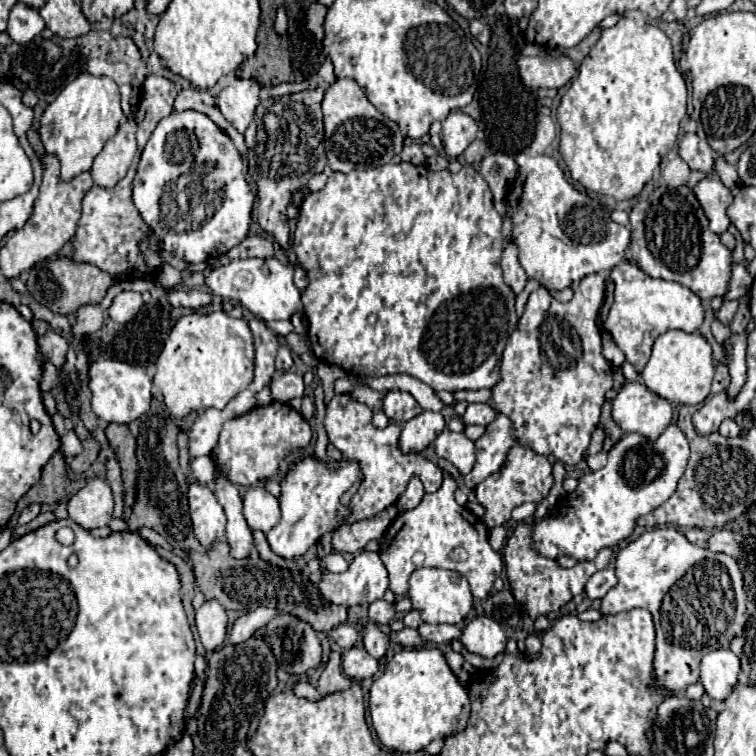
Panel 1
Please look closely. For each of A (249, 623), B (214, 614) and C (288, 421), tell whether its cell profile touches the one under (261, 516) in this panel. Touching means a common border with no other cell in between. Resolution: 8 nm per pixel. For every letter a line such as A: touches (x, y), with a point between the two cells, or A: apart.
A: apart
B: apart
C: touches (256, 485)

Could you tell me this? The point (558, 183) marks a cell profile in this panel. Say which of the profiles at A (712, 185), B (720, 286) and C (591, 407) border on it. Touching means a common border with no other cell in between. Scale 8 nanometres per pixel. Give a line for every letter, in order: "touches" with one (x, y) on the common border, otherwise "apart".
A: apart
B: touches (630, 240)
C: touches (588, 275)

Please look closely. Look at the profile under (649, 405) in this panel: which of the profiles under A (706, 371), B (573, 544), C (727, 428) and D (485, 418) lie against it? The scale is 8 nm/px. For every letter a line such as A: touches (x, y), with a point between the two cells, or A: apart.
A: touches (655, 393)
B: touches (647, 438)
C: apart
D: apart

